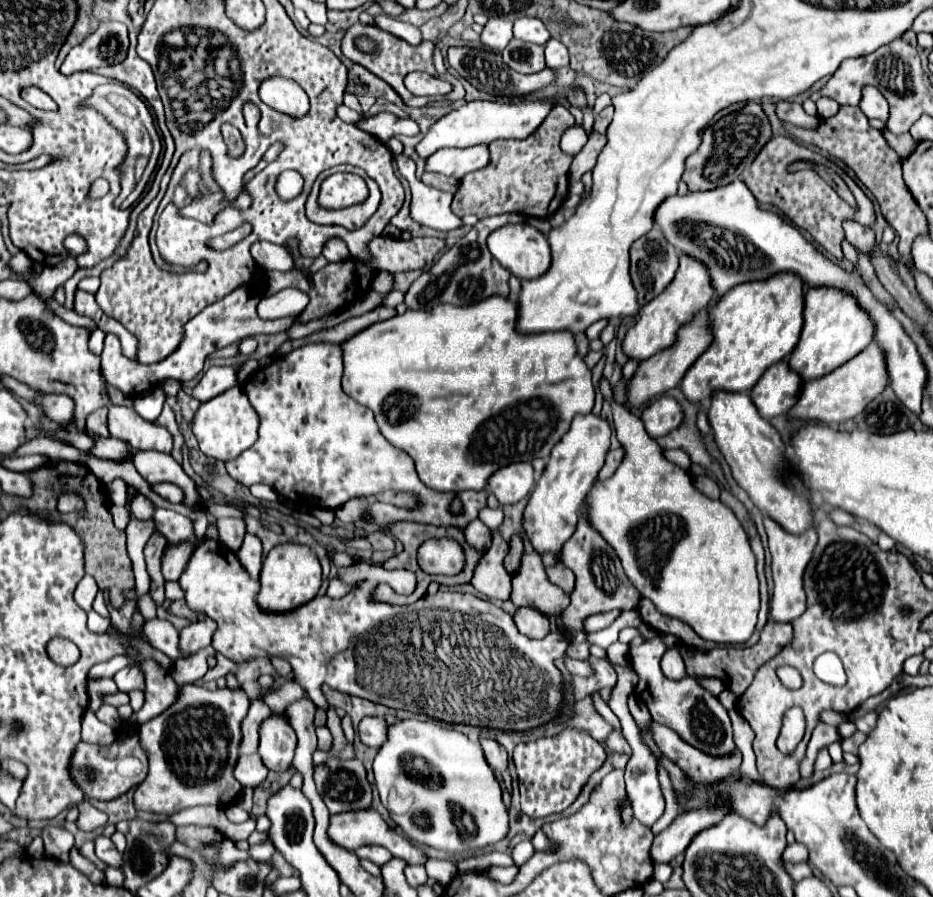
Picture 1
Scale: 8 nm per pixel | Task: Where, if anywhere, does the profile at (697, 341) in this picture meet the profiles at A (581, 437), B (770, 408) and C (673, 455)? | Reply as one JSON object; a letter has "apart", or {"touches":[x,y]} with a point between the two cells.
{"A":"apart","B":"apart","C":"apart"}

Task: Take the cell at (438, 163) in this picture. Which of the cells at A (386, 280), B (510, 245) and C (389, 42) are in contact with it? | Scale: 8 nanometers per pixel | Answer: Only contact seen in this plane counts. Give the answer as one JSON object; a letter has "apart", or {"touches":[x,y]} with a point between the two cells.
{"A":"apart","B":"apart","C":"apart"}

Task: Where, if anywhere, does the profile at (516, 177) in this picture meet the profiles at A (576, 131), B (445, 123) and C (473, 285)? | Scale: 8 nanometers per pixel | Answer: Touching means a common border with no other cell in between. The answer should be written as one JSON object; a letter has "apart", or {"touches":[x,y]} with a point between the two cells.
{"A":{"touches":[560,141]},"B":{"touches":[527,136]},"C":{"touches":[505,212]}}

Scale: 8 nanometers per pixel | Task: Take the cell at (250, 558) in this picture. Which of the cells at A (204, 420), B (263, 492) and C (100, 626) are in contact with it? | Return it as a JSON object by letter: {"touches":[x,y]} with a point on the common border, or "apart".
{"A":"apart","B":"apart","C":"apart"}

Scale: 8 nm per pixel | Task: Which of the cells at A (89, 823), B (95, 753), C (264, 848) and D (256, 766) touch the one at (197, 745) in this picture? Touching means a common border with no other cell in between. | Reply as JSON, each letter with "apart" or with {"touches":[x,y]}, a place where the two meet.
{"A":"apart","B":{"touches":[145,753]},"C":"apart","D":{"touches":[233,772]}}

